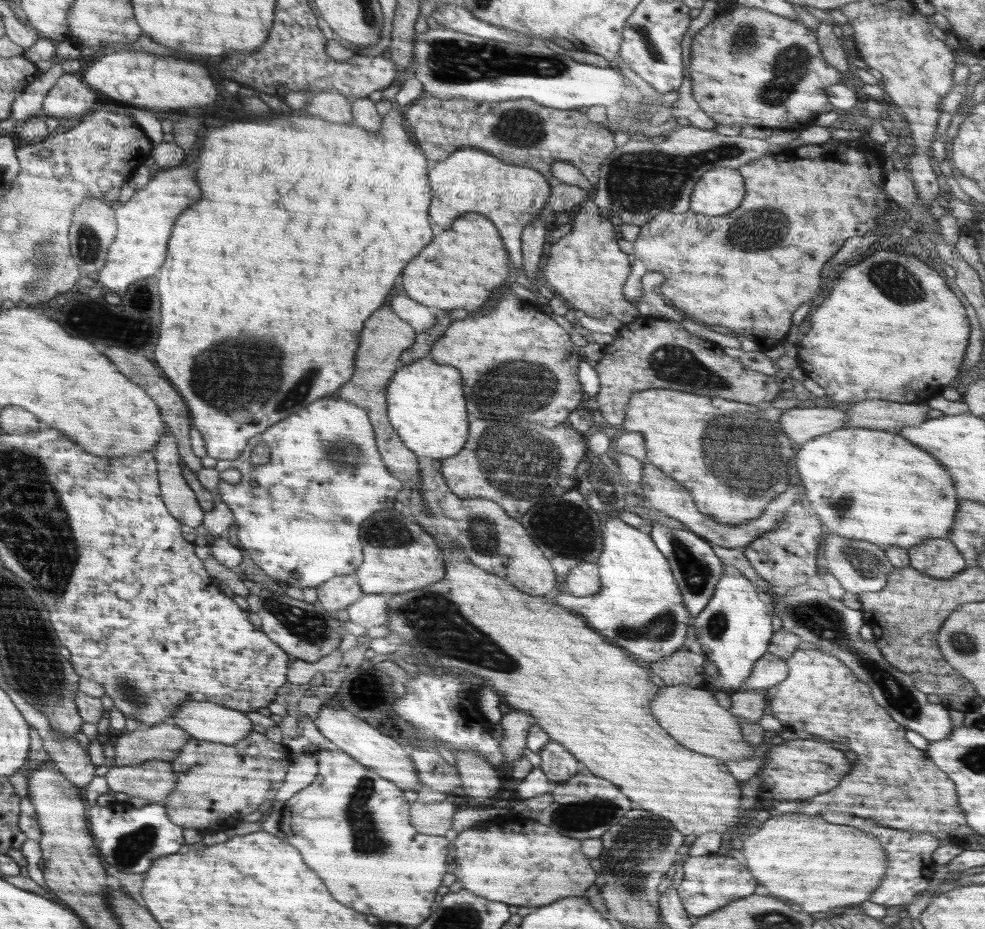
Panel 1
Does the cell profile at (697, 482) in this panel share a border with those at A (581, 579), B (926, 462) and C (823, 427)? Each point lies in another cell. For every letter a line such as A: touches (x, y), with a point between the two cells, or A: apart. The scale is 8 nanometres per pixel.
A: apart
B: touches (795, 467)
C: touches (784, 431)

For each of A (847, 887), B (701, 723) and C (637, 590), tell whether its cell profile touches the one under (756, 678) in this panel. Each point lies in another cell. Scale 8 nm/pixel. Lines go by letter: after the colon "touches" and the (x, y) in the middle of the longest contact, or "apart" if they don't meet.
A: apart
B: apart
C: apart

